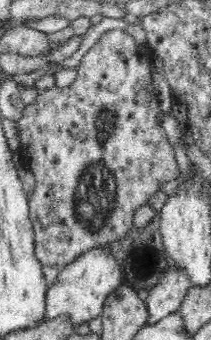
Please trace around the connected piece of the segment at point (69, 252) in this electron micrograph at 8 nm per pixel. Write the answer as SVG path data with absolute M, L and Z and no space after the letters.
M112 29L103 33L99 40L82 57L77 68L75 80L69 87L63 87L60 90L55 88L46 89L36 97L36 99L25 106L22 116L16 120L16 128L20 136L21 154L26 156L28 160L29 170L35 178L35 188L29 197L30 219L33 223L36 243L34 251L38 261L43 266L58 266L64 268L74 262L78 256L82 256L84 252L97 247L111 244L117 239L123 239L130 229L133 227L134 213L141 206L146 205L151 196L160 191L161 184L180 176L180 170L176 163L174 155L174 146L170 144L168 135L164 128L158 123L158 99L156 89L154 88L149 63L145 63L144 50L140 48L134 38L122 29Z

